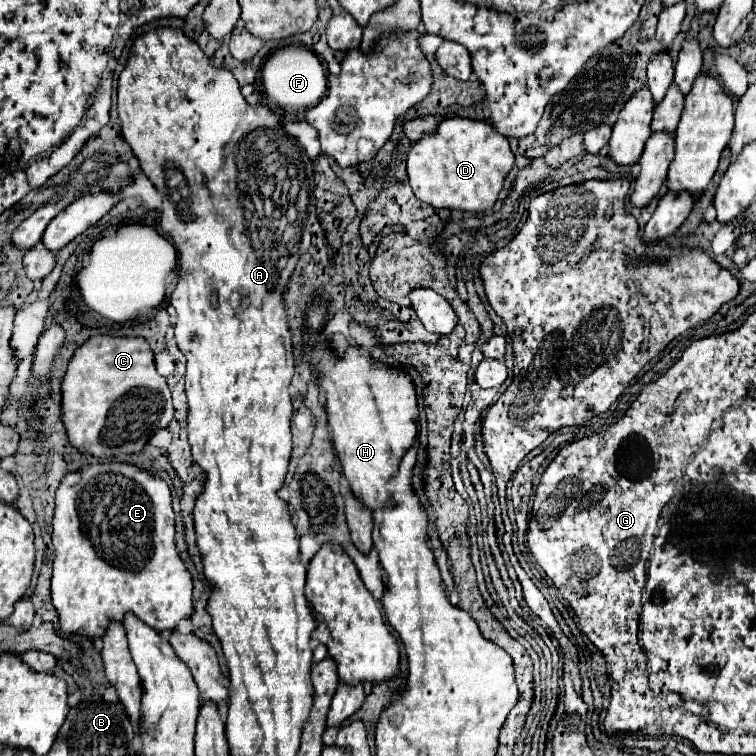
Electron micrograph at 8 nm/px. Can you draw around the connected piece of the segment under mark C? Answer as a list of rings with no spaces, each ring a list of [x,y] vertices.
[[[129,336],[89,338],[75,350],[67,366],[61,412],[69,442],[77,450],[97,458],[141,452],[147,440],[159,428],[167,428],[173,418],[171,392],[165,378],[155,368],[149,342]]]

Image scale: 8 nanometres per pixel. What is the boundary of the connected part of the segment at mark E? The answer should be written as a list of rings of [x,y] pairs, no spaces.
[[[101,462],[101,464],[85,464],[79,472],[71,472],[67,474],[59,488],[57,488],[57,496],[55,496],[55,516],[53,516],[53,534],[51,534],[51,542],[53,542],[53,550],[55,550],[55,558],[53,558],[53,578],[51,578],[51,598],[53,598],[53,606],[59,612],[59,628],[63,632],[79,632],[85,636],[101,636],[107,628],[109,620],[123,620],[125,612],[133,612],[139,620],[143,620],[145,624],[149,624],[151,628],[163,632],[163,630],[173,630],[181,618],[191,614],[193,602],[191,602],[191,592],[193,592],[193,582],[191,582],[191,574],[187,572],[187,568],[183,566],[177,550],[175,550],[175,514],[171,508],[171,492],[169,486],[163,478],[157,478],[153,474],[149,474],[143,468],[137,468],[133,464],[125,464],[125,462]]]

